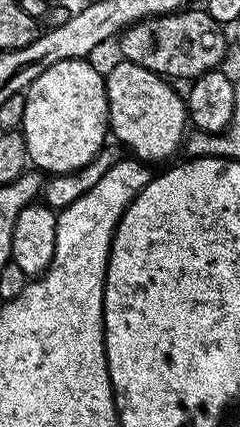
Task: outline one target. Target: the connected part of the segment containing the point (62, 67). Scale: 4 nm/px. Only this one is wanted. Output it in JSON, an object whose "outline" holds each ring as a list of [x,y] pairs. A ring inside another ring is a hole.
{"outline":[[[88,59],[54,63],[26,90],[22,132],[28,160],[45,174],[72,173],[105,148],[104,133],[106,137],[109,132],[108,96],[104,90],[105,78],[92,63]]]}

